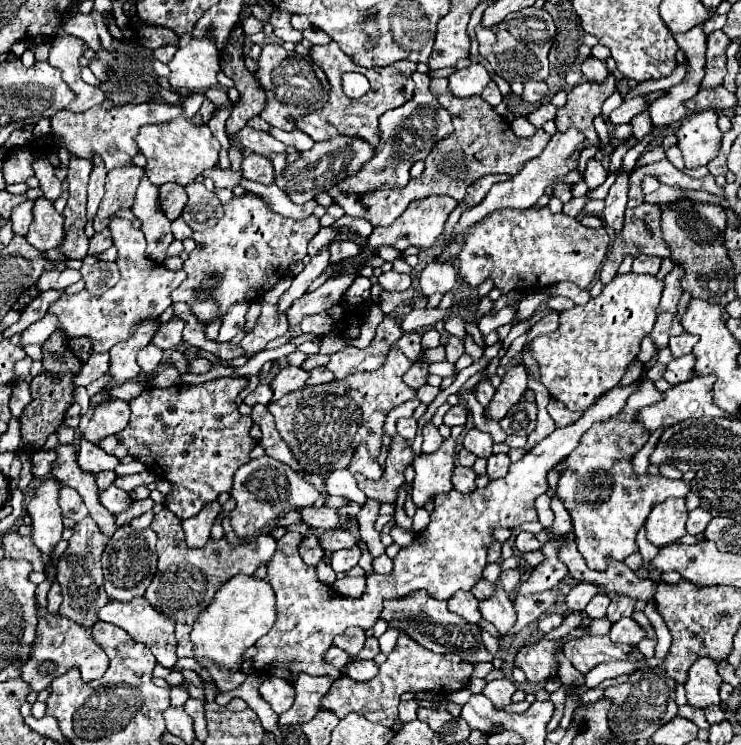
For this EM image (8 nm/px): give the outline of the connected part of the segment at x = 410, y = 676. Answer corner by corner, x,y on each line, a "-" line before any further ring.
401,633
397,639
397,647
393,649
393,653
389,653
387,661
379,667
377,677
373,677
371,681
359,682
343,675
341,679
333,681
331,689
327,691
327,695
321,701
321,709
333,711
339,719
343,719
347,713
355,711
355,713
363,715
365,719
369,719
373,723
381,723
391,729
393,721
397,719
397,707
399,707
403,693
431,691
437,695
447,695
447,693
463,689
470,682
471,673
473,673
473,664
459,659
458,655
444,657
431,653
425,647
421,647
419,643
415,643
413,639
409,639
405,633

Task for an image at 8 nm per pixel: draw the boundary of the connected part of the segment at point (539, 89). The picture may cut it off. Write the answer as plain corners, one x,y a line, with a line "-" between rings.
525,81
523,83
523,93
521,93
523,101
535,103
545,97
547,97
547,85
543,81

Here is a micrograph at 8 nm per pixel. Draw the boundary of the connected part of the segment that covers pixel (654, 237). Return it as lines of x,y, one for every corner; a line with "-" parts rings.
639,205
625,215
623,229
615,233
611,251
601,267
599,279
603,285
611,283
617,275
617,267
625,255
655,255
669,257
669,247
661,237
661,207
659,205

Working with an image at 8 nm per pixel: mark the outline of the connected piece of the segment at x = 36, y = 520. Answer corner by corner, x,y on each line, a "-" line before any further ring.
49,477
35,489
35,495
27,503
27,515
33,521
31,537
33,543
41,549
45,565
53,563
51,553
55,545
61,541
61,533
63,533
63,517
57,503
59,491
61,491
61,483

